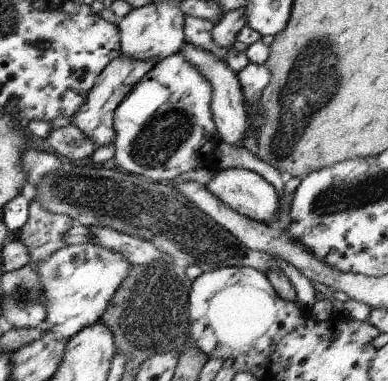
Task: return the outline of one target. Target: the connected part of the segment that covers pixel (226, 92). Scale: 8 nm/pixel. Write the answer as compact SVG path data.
M185 42L179 52L185 60L189 61L189 64L199 70L199 74L203 74L209 80L209 84L213 88L210 107L213 113L213 122L215 122L221 139L227 144L239 145L241 138L245 138L249 126L247 126L247 112L243 108L243 94L241 94L237 73L232 71L225 61L219 60L215 54L203 50L201 46L193 46L193 44Z

